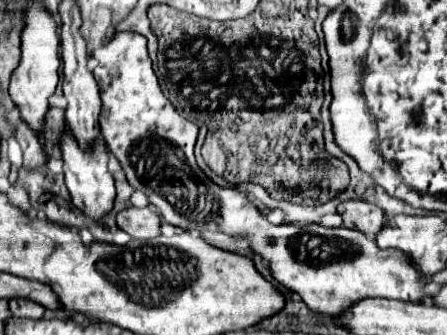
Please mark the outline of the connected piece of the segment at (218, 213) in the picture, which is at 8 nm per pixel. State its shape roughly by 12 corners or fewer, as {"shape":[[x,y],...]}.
{"shape":[[146,39],[98,47],[100,127],[128,183],[182,229],[246,235],[314,311],[426,301],[376,235],[272,225],[194,159]]}

